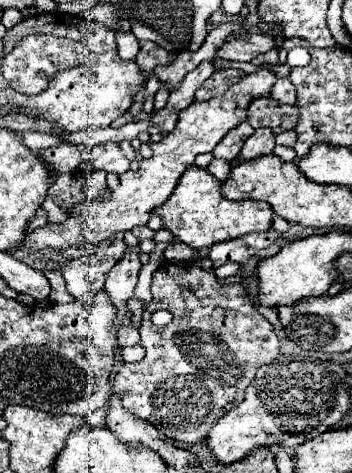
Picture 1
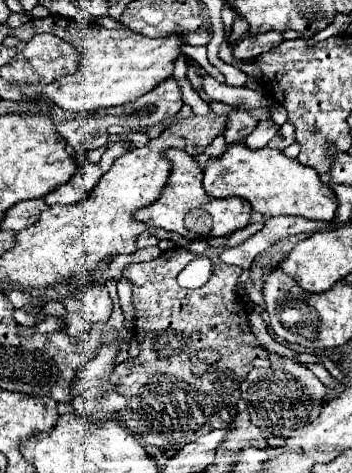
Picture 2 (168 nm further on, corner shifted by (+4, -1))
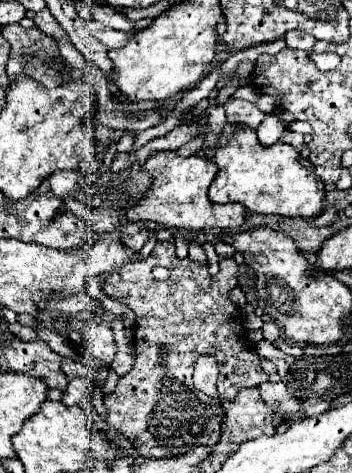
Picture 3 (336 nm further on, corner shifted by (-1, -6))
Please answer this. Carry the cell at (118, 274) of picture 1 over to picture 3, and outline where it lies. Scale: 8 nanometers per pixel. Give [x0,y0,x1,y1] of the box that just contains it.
[62,378,92,406]

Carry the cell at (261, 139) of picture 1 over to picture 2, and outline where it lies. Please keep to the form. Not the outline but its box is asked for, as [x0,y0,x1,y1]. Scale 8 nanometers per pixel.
[245,119,279,149]

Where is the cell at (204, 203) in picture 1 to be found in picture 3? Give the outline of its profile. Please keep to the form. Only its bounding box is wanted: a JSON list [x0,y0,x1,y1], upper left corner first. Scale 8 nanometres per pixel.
[124,150,246,232]

